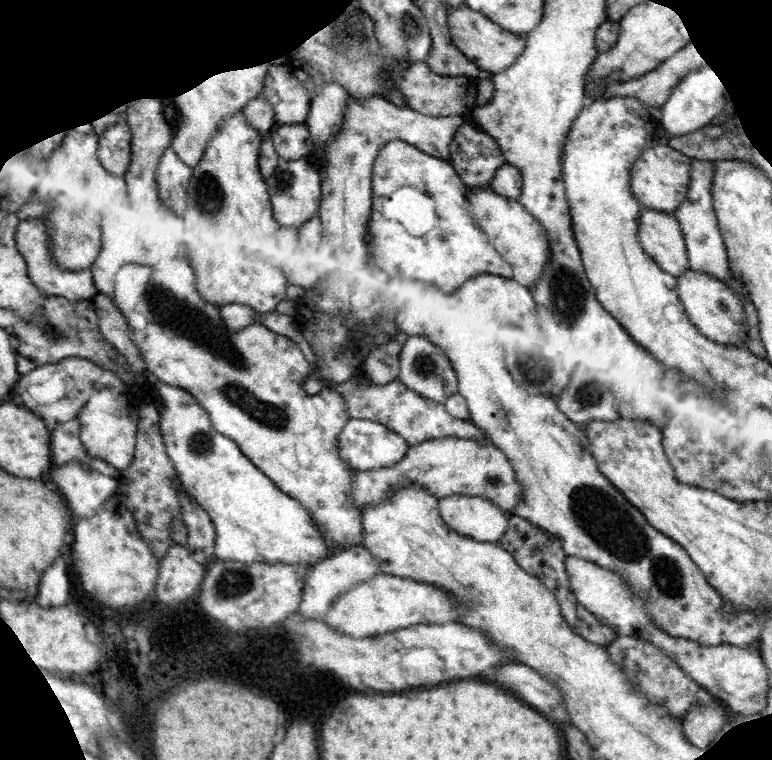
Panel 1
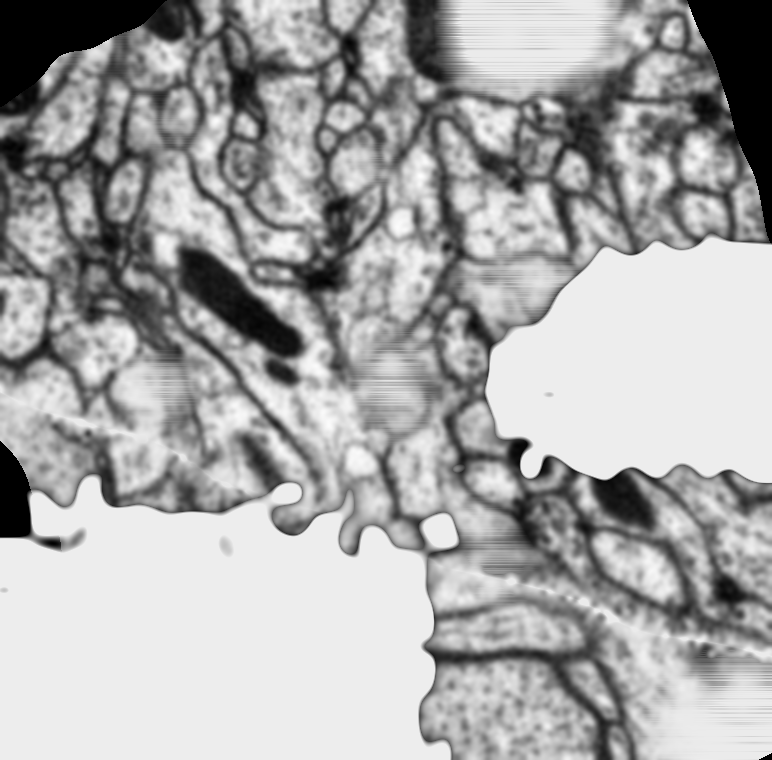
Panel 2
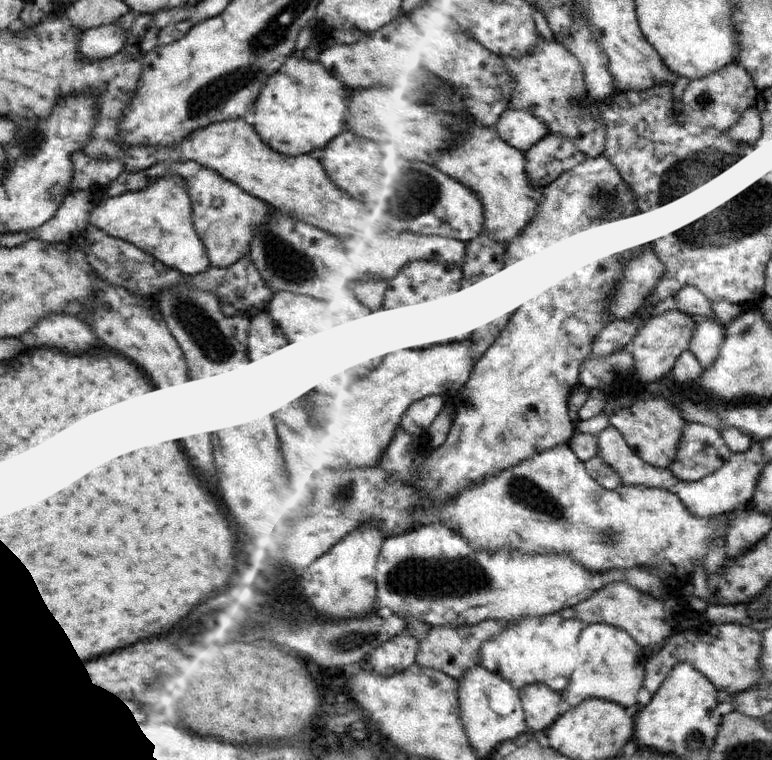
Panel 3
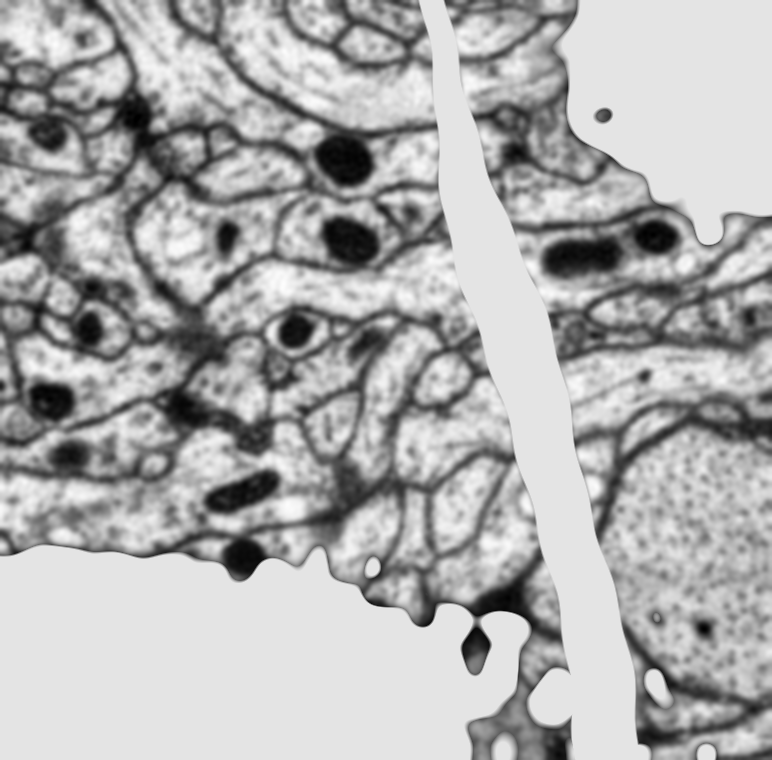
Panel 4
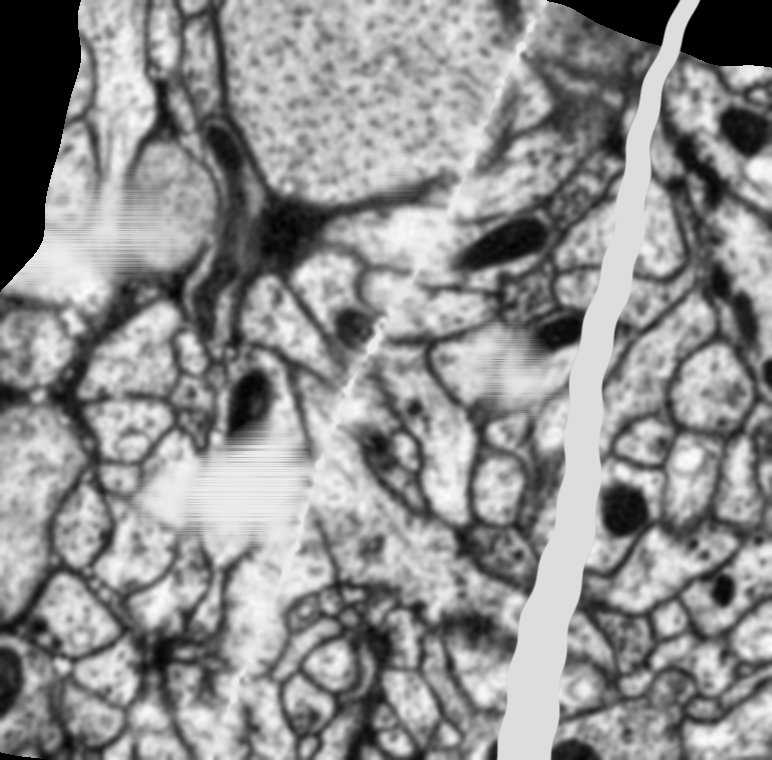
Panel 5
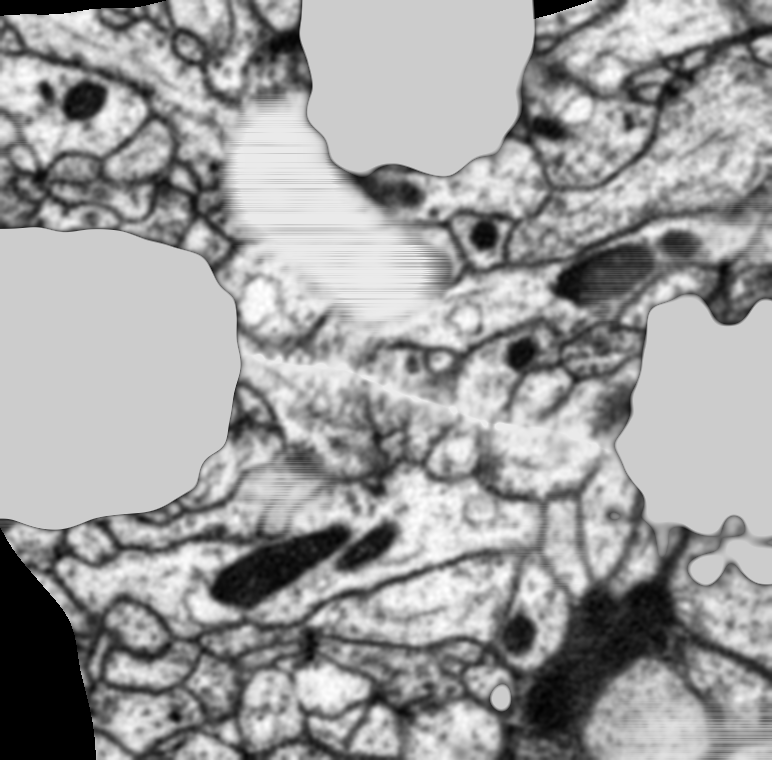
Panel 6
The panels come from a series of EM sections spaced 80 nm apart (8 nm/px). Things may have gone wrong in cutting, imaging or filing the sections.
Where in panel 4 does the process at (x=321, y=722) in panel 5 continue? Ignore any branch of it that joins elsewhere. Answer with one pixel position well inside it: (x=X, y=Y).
(x=13, y=421)

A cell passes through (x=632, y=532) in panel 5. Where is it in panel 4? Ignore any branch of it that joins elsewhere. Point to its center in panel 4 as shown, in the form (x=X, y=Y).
(x=349, y=236)

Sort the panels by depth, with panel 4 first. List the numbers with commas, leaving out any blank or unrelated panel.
4, 1, 6, 2, 3, 5

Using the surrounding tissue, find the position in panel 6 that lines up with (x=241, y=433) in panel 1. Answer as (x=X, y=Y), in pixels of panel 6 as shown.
(x=389, y=571)

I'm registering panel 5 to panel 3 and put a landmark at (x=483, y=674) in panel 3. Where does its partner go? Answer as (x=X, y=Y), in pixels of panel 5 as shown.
(x=160, y=430)

